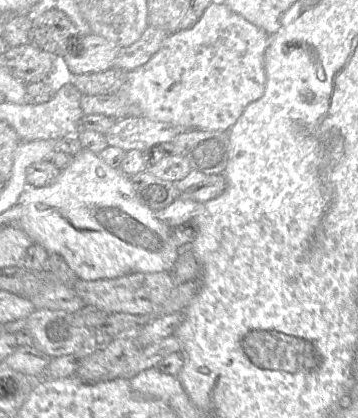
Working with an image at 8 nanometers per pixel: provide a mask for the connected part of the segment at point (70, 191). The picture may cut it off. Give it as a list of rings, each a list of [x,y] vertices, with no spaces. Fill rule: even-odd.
[[[82,149],[77,153],[72,163],[65,169],[60,170],[59,175],[52,183],[42,187],[27,187],[21,194],[17,204],[21,208],[21,225],[25,233],[35,244],[44,247],[48,253],[61,255],[67,265],[75,272],[78,279],[81,280],[113,279],[130,273],[171,272],[180,253],[179,247],[171,237],[172,228],[160,221],[154,211],[140,202],[130,176],[123,173],[119,168],[111,167],[98,154],[88,149]]]

